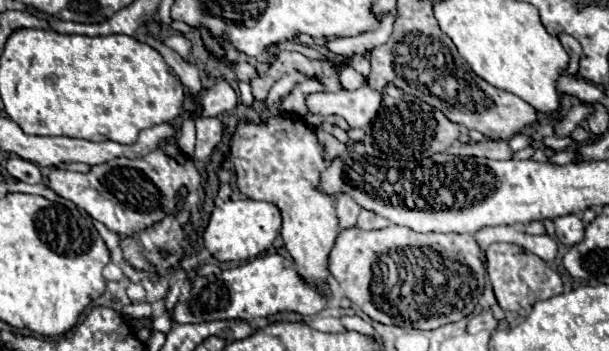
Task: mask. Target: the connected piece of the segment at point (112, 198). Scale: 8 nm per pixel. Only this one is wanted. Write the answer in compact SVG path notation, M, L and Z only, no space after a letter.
M172 145L158 147L140 159L114 157L110 163L92 165L88 173L74 173L56 169L50 173L50 189L54 189L60 197L70 199L78 207L82 207L92 219L104 223L110 231L118 235L128 235L148 225L160 221L166 213L174 211L174 203L178 199L178 187L186 185L188 195L184 197L186 209L194 215L198 211L198 191L202 187L200 173L194 167L194 161L186 159L178 149L178 163Z

